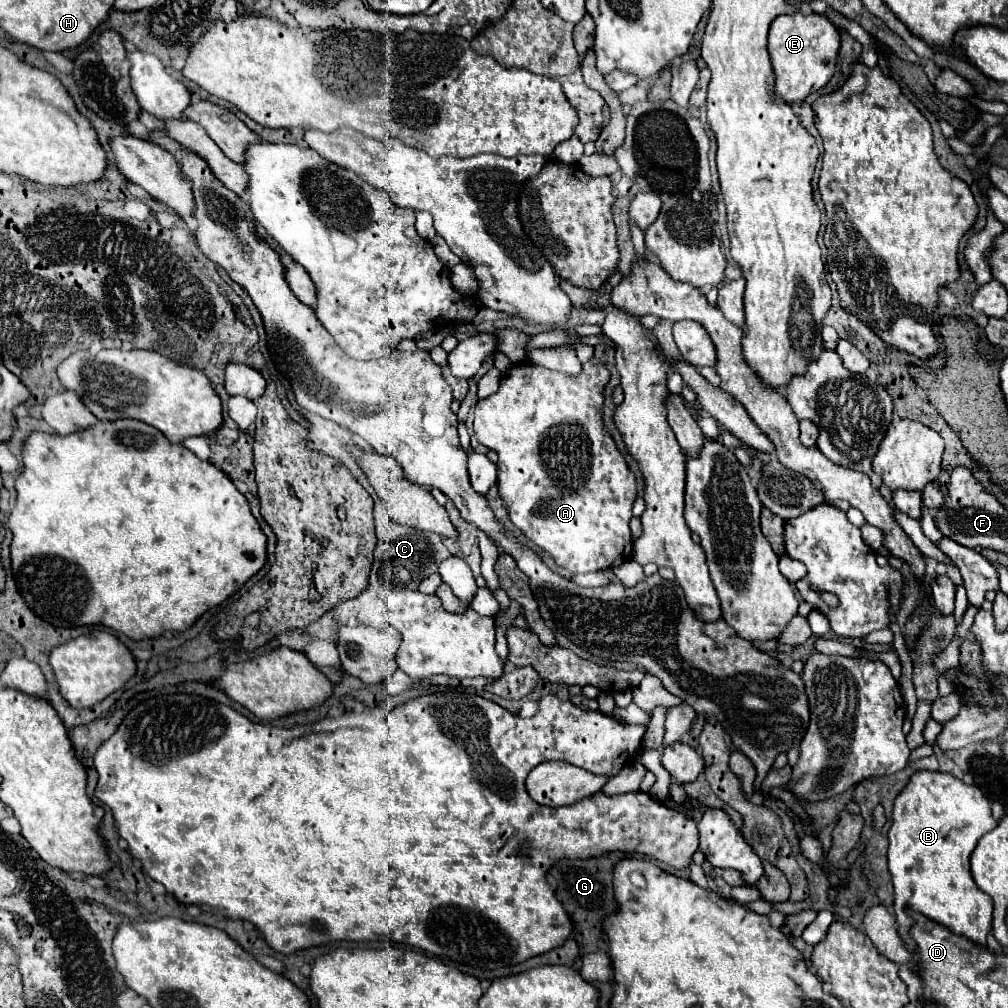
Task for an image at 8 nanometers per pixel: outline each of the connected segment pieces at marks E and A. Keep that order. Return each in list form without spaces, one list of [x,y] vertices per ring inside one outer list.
[[[779,15],[769,29],[769,59],[775,75],[775,95],[787,103],[803,101],[827,85],[835,71],[839,31],[825,15]]]
[[[587,361],[583,365],[581,375],[573,377],[561,371],[549,371],[543,367],[531,367],[531,365],[515,365],[513,369],[509,369],[507,373],[503,373],[501,379],[501,389],[487,397],[487,399],[479,399],[475,405],[475,435],[477,441],[483,443],[485,447],[491,447],[497,451],[499,461],[499,475],[497,475],[497,487],[499,487],[499,495],[503,499],[505,509],[509,511],[509,517],[513,521],[513,525],[527,537],[531,539],[535,545],[539,545],[545,553],[551,555],[551,559],[571,571],[571,573],[591,573],[591,571],[603,571],[603,569],[615,569],[619,565],[623,565],[629,557],[633,557],[633,543],[631,543],[631,529],[629,529],[629,521],[631,521],[631,505],[637,497],[637,485],[635,485],[635,475],[629,471],[623,455],[617,451],[611,435],[603,429],[603,421],[601,421],[601,407],[603,407],[603,387],[609,381],[609,371],[597,361]]]

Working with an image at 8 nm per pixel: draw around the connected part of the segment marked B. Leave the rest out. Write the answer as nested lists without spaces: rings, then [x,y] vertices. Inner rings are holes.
[[[915,771],[909,779],[909,783],[903,787],[903,791],[897,795],[893,803],[893,823],[889,829],[889,871],[893,877],[895,887],[895,917],[899,923],[899,935],[903,937],[909,951],[915,949],[913,939],[909,937],[911,919],[905,915],[905,907],[911,907],[925,917],[945,925],[957,935],[967,937],[969,941],[975,941],[979,945],[985,945],[985,937],[991,931],[991,913],[993,913],[993,901],[977,889],[975,881],[971,879],[969,869],[969,857],[977,845],[977,841],[989,833],[997,821],[991,815],[991,805],[983,791],[977,785],[967,785],[961,779],[957,779],[951,773],[941,771]]]

